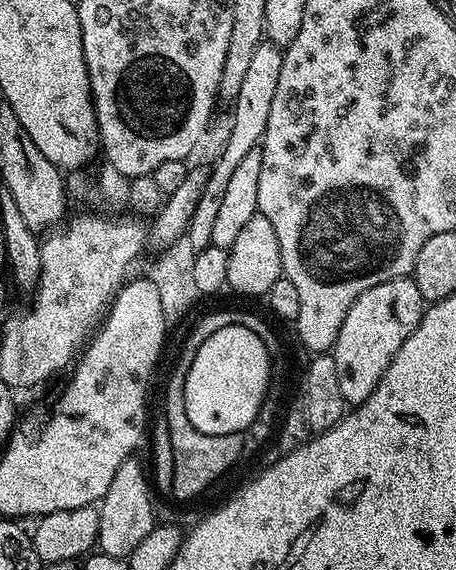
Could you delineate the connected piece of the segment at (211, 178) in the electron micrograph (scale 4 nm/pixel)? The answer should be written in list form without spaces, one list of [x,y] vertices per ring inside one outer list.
[[[262,42],[256,48],[253,59],[249,63],[245,77],[242,78],[241,89],[232,101],[232,126],[228,132],[226,142],[217,158],[214,166],[209,169],[206,186],[194,208],[193,217],[190,218],[190,226],[186,235],[196,250],[202,251],[211,247],[215,219],[218,218],[219,207],[222,206],[223,195],[226,194],[227,183],[231,175],[242,160],[250,156],[264,139],[267,119],[270,118],[271,103],[274,100],[275,87],[278,86],[279,71],[282,68],[283,51],[275,44]]]

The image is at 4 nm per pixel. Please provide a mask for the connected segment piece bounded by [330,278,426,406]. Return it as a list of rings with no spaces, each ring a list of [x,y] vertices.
[[[412,278],[370,286],[370,290],[366,290],[366,294],[362,294],[354,302],[354,306],[350,306],[346,322],[342,322],[342,330],[338,330],[338,342],[330,353],[338,370],[338,390],[345,405],[361,404],[366,402],[366,398],[370,398],[370,394],[374,394],[394,354],[398,354],[402,342],[406,342],[410,334],[414,334],[425,311],[426,301]]]

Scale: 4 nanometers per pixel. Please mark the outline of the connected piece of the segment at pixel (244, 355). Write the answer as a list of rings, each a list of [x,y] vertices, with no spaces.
[[[232,325],[216,330],[202,346],[198,346],[198,354],[194,354],[194,362],[190,366],[190,374],[186,374],[184,401],[186,414],[190,414],[190,422],[202,434],[207,436],[235,436],[243,433],[254,422],[259,408],[267,394],[268,380],[271,378],[271,362],[266,346],[261,338],[245,326]]]

